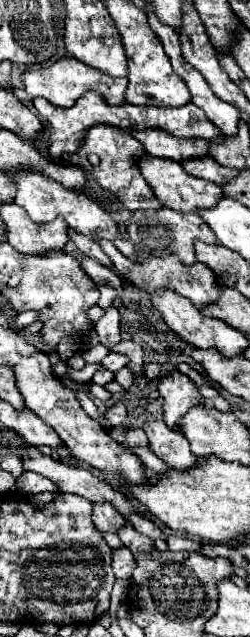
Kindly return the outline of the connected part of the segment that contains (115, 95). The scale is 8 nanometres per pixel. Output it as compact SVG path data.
M61 57L59 61L55 61L49 67L33 67L27 69L21 77L25 93L29 97L45 97L47 101L51 101L53 105L59 107L71 107L77 97L81 97L85 91L99 91L111 105L121 105L125 103L125 89L127 89L127 77L111 77L99 69L93 69L81 61L77 61L75 57Z

